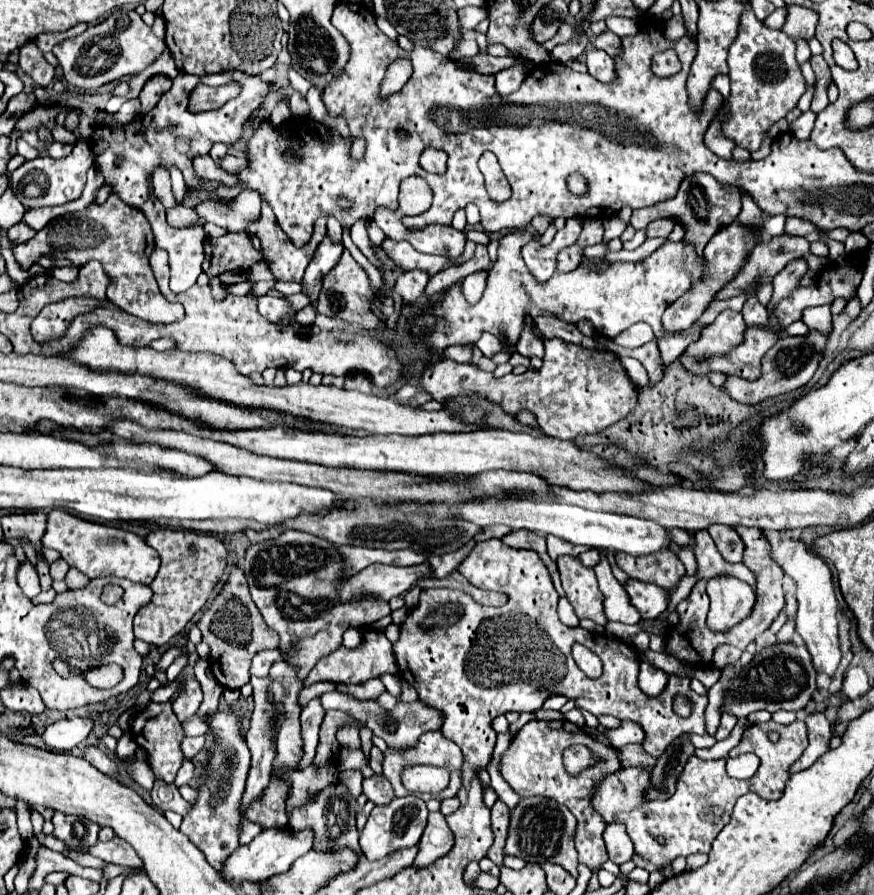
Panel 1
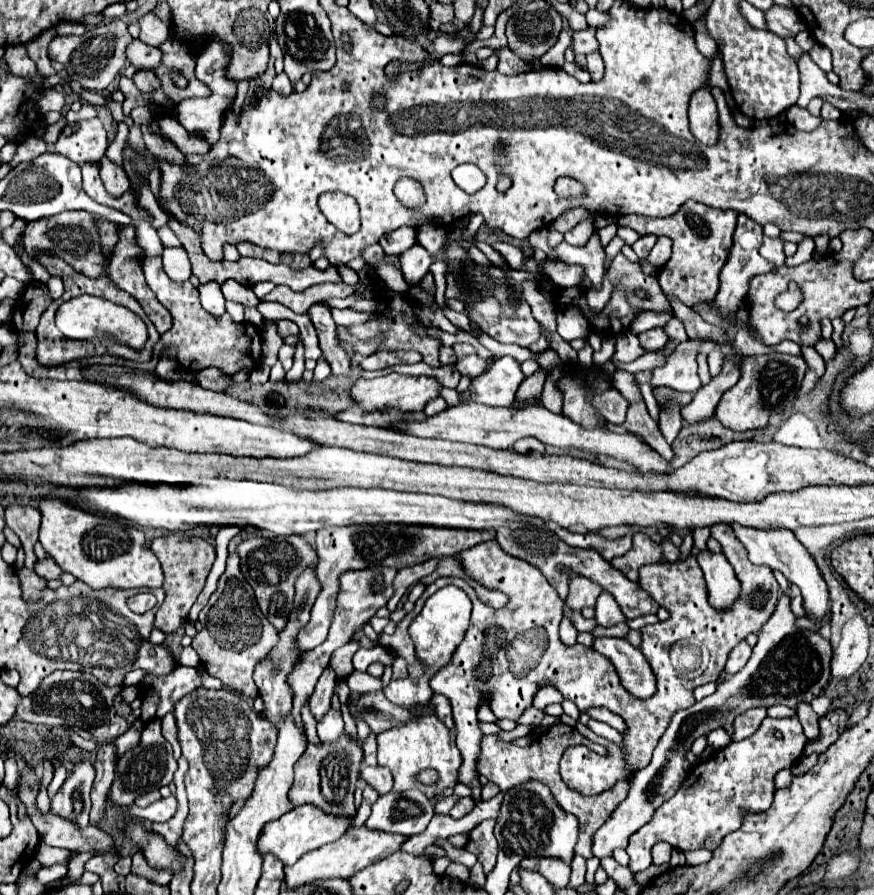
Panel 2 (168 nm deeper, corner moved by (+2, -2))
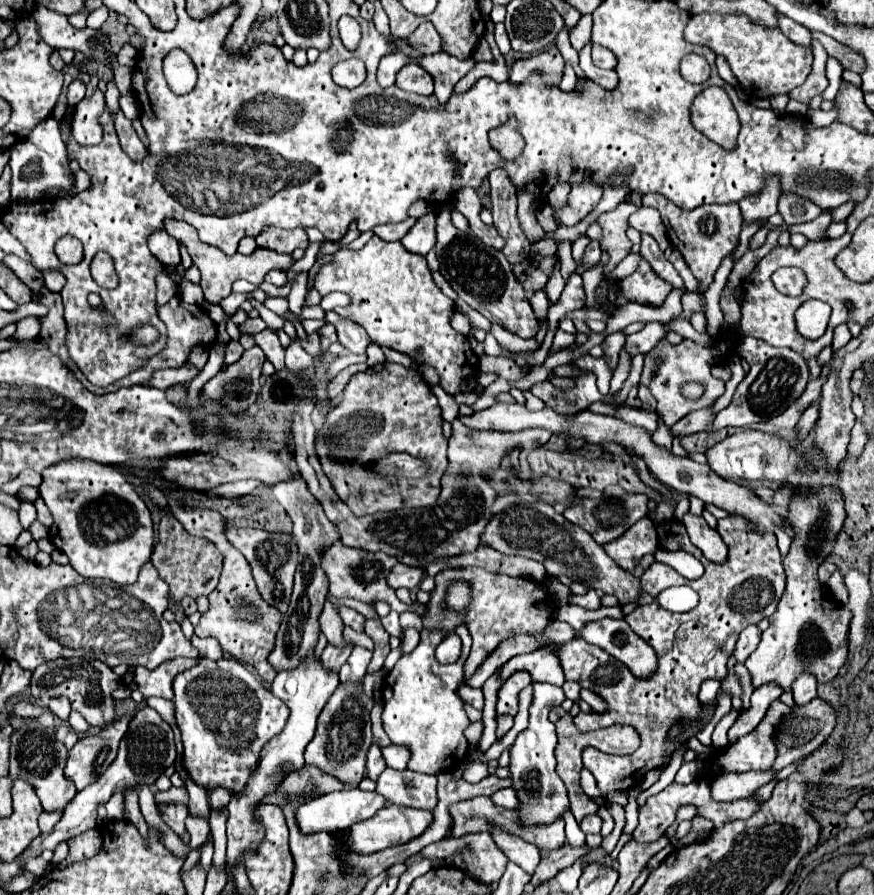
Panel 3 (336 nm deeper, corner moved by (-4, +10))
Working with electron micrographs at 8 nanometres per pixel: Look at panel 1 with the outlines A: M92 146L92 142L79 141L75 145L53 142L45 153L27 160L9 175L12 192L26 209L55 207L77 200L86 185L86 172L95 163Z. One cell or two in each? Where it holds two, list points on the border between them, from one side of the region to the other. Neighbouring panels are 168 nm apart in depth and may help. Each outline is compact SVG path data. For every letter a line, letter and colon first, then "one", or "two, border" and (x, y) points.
A: two, border (75, 145), (63, 157), (52, 157), (45, 153)

